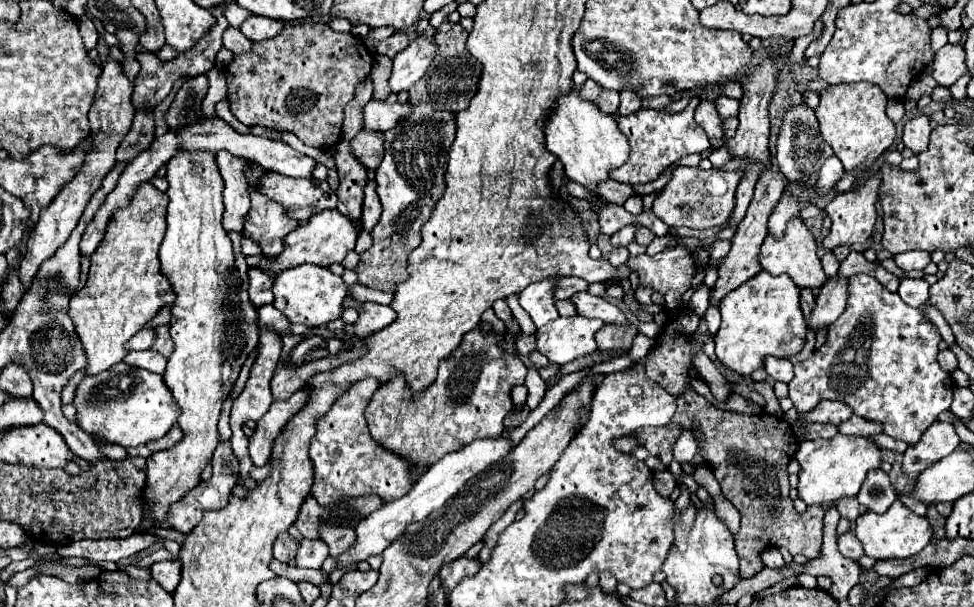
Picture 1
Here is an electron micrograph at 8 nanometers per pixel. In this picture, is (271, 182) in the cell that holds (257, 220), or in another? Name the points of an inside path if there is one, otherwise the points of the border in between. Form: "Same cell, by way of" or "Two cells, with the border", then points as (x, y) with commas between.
Two cells, with the border (267, 172), (259, 180), (260, 193), (281, 205), (292, 219), (298, 221)

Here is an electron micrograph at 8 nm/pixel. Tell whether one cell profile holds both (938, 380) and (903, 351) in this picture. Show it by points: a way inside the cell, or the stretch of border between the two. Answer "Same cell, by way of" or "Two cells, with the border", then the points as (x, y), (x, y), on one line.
Same cell, by way of (935, 379), (920, 354)

